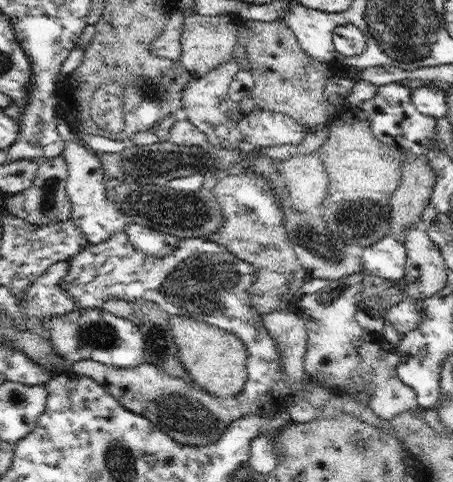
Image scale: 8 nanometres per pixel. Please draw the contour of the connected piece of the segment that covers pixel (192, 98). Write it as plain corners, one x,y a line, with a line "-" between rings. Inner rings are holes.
231,56
231,60
219,64
204,76
193,78
182,93
183,108
187,119
207,136
207,144
241,146
246,143
242,131
238,128
243,114
240,113
238,103
229,98
229,86
240,69
240,64

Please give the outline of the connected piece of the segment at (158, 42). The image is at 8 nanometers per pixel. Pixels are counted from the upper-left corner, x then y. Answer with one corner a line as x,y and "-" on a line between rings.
174,11
168,18
161,35
152,43
151,53
173,61
181,58
181,31
184,19
187,17
184,11

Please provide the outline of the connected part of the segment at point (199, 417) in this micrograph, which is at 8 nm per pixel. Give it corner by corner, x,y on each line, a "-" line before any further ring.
80,360
72,365
72,372
92,378
126,410
145,416
160,431
182,444
200,446
216,442
233,421
232,414
220,403
220,399
213,399
202,393
190,380
164,373
152,364
142,363
136,368
115,368
94,360

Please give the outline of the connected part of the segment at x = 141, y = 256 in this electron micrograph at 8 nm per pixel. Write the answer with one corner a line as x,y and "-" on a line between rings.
125,230
115,232
100,244
90,243
68,262
71,267
65,276
63,287
68,296
76,302
76,310
104,310
104,302
110,300
110,297
129,303
145,299
158,304
168,315
188,316
233,333
240,338
247,350
247,379
237,403
241,416
249,413
256,416
272,416
288,407
292,393
287,380
280,372
279,348
264,328
263,315
256,314
256,310
252,310
250,304
250,290
257,277
257,270
253,264
240,260
237,254
206,238
182,239
174,252
160,258
152,258
130,244

